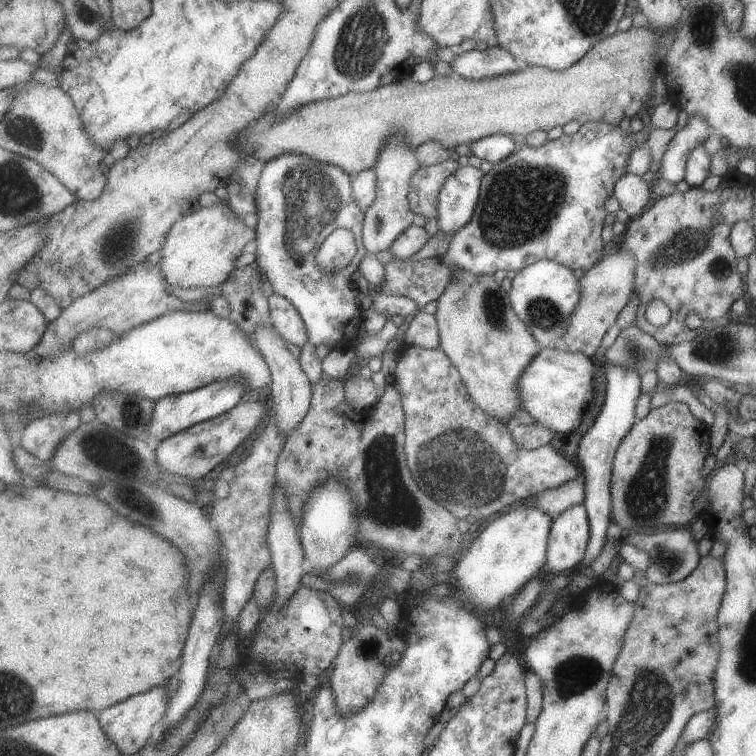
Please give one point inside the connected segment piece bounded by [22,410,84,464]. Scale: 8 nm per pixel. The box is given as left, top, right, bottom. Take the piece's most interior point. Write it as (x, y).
(42, 437)

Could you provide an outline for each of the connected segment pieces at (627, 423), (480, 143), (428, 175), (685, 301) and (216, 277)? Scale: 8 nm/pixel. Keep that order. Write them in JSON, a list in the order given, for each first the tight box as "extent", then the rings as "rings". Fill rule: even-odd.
[{"extent":[577,365,642,568],"rings":[[[606,365],[606,396],[601,412],[593,426],[587,430],[580,439],[578,448],[577,465],[581,469],[581,476],[586,480],[586,498],[584,506],[587,507],[591,537],[589,540],[587,553],[582,562],[585,568],[591,566],[591,563],[598,558],[604,546],[606,546],[606,534],[612,521],[612,494],[611,494],[611,476],[613,471],[613,460],[616,456],[618,446],[622,439],[630,432],[630,429],[636,424],[636,404],[638,397],[642,392],[640,387],[640,378],[634,370],[626,370],[622,366]]]},{"extent":[469,134,518,165],"rings":[[[496,134],[476,140],[469,145],[472,154],[480,157],[483,161],[488,160],[494,165],[502,160],[506,160],[508,156],[514,156],[518,148],[518,142],[514,140],[513,135]]]},{"extent":[410,158,460,220],"rings":[[[458,158],[446,162],[423,166],[418,170],[410,189],[412,210],[428,220],[440,216],[440,194],[446,181],[460,170]]]},{"extent":[607,172,754,344],"rings":[[[727,172],[722,177],[722,182],[712,191],[700,187],[691,187],[687,192],[674,191],[667,197],[654,200],[652,205],[644,211],[639,218],[630,222],[624,234],[608,245],[607,249],[626,250],[634,256],[636,268],[634,270],[634,293],[639,297],[640,304],[636,312],[634,325],[640,330],[650,334],[662,344],[680,344],[688,342],[699,333],[697,330],[686,328],[684,320],[690,312],[696,312],[704,318],[703,330],[722,328],[730,324],[730,310],[732,304],[739,298],[746,299],[744,276],[736,269],[738,262],[737,254],[732,248],[731,232],[732,226],[740,220],[752,221],[754,218],[754,178],[739,172]],[[718,206],[722,220],[716,222],[712,216],[712,208]],[[652,300],[662,300],[670,312],[672,318],[663,327],[655,327],[646,320],[643,314]]]},{"extent":[162,201,258,288],"rings":[[[222,201],[218,205],[203,207],[187,217],[182,217],[174,228],[162,250],[162,272],[168,282],[180,288],[210,288],[228,282],[235,272],[238,258],[246,252],[246,246],[258,239],[258,230],[248,226],[231,203]]]}]

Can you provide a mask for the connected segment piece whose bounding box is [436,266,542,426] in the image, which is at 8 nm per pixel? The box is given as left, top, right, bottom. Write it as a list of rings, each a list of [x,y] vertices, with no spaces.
[[[452,266],[452,270],[454,280],[437,301],[442,348],[462,372],[478,406],[486,414],[498,416],[498,420],[514,426],[516,410],[522,410],[524,404],[520,380],[542,348],[516,312],[511,293],[502,288],[495,276],[478,276],[458,266]]]

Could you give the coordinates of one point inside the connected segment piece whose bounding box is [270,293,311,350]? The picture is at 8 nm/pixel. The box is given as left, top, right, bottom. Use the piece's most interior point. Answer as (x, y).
(287, 318)

